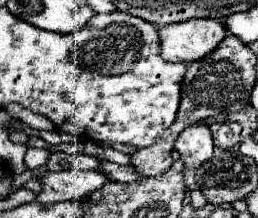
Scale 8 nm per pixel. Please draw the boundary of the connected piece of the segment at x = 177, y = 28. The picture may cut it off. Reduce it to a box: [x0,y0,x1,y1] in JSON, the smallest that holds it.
[160,19,226,63]

